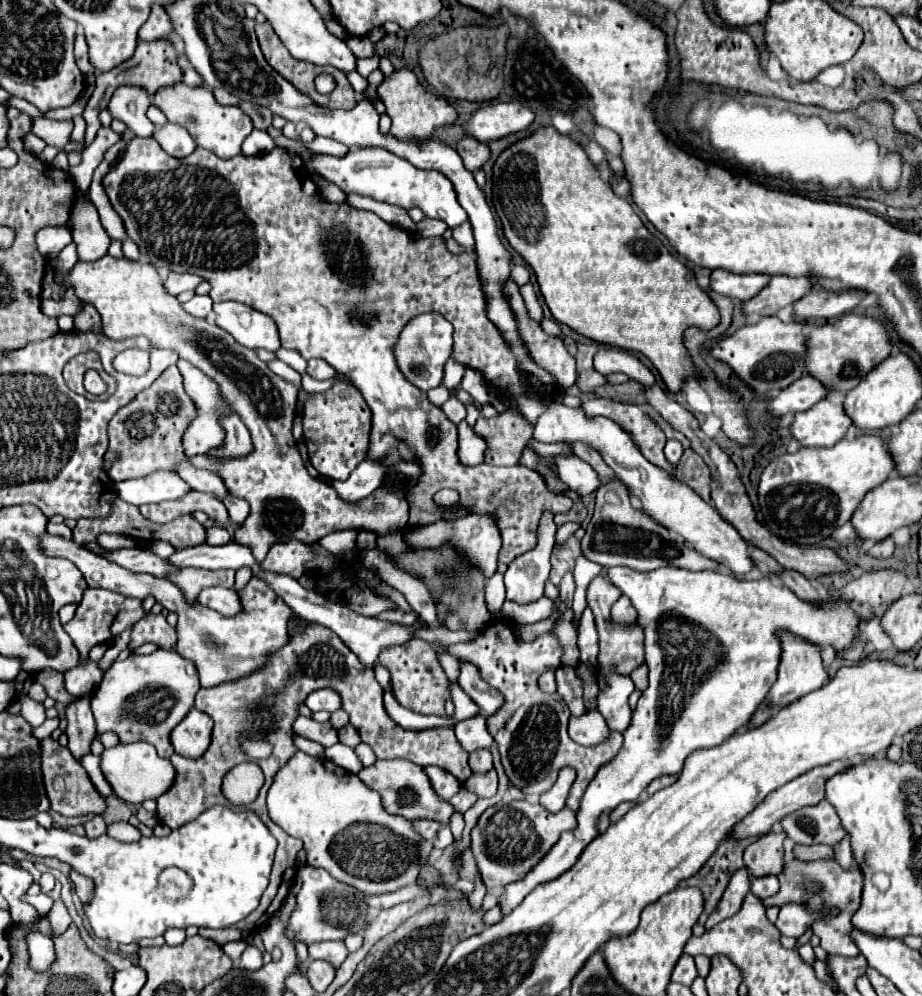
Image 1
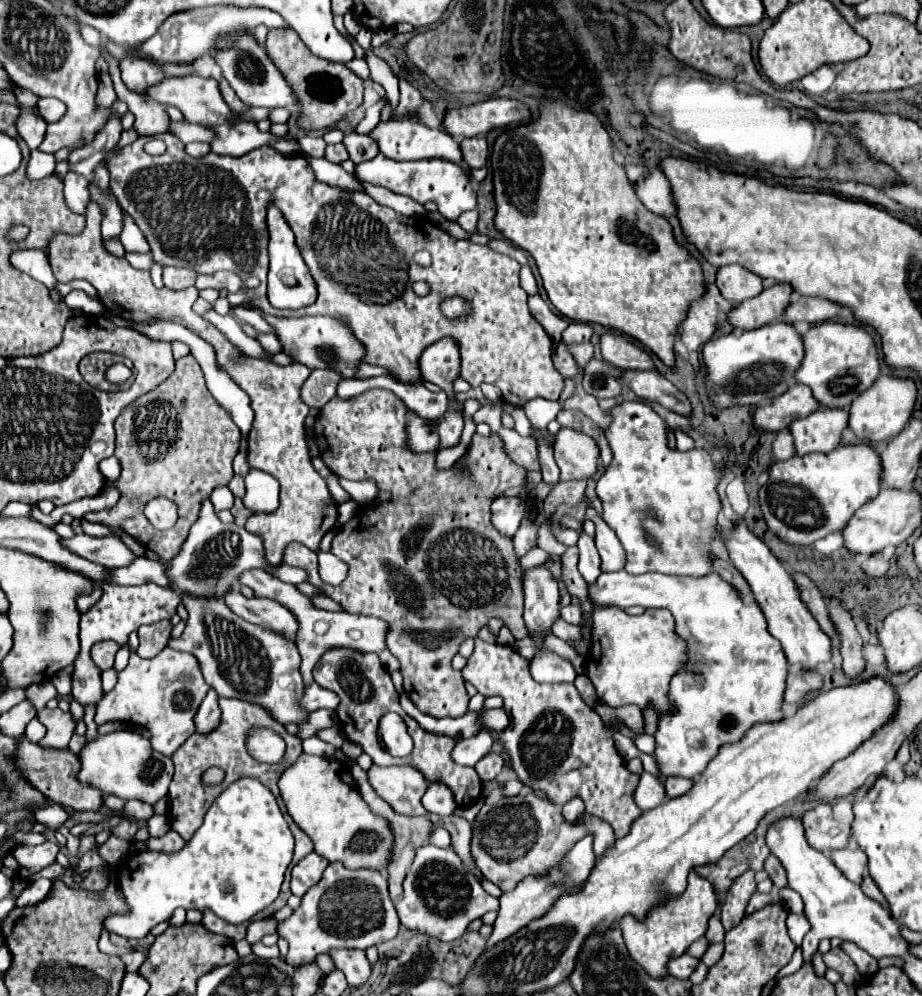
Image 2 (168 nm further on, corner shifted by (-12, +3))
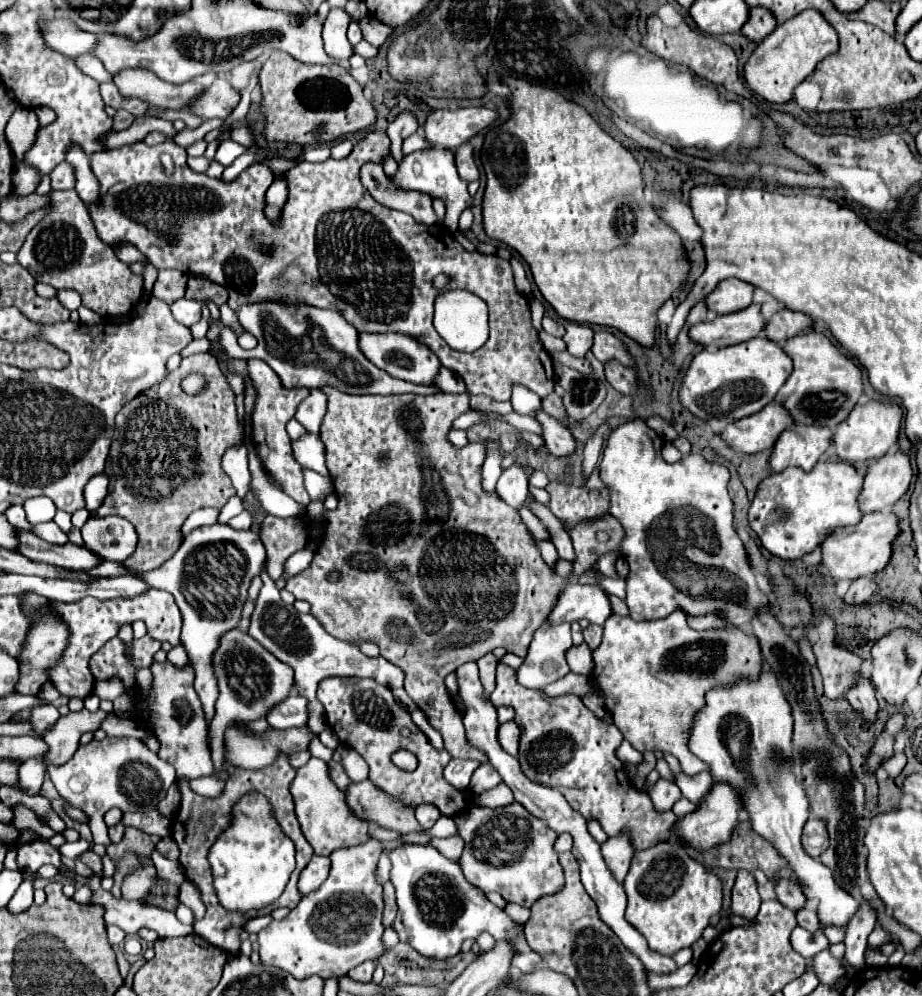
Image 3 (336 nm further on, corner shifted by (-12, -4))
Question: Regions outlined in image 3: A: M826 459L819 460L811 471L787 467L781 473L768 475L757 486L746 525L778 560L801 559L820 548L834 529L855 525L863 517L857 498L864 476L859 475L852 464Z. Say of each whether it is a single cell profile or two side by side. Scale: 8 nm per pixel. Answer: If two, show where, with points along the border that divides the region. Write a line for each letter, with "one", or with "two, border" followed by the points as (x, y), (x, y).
A: one

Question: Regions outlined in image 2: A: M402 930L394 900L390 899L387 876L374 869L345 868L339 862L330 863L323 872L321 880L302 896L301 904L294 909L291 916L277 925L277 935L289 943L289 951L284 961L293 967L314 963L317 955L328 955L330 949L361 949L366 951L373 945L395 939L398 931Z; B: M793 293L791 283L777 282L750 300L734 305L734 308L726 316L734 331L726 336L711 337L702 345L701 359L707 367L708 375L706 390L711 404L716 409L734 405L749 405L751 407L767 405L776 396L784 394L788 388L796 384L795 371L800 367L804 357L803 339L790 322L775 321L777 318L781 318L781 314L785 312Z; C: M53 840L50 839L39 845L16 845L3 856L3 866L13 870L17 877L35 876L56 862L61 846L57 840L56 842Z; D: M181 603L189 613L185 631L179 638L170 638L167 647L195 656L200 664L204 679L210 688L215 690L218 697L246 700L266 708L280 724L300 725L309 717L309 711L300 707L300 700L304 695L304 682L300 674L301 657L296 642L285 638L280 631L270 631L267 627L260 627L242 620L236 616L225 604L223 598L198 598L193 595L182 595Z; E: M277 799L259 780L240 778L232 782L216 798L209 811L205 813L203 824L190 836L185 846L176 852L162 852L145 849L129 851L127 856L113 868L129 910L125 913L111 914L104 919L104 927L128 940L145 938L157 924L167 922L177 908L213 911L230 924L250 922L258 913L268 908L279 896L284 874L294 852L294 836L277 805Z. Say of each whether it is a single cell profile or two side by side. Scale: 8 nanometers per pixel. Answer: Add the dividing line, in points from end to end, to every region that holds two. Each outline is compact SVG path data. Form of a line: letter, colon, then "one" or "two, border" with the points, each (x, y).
A: one
B: two, border (775, 321), (770, 321), (751, 329), (743, 328), (734, 331)
C: one
D: one
E: one

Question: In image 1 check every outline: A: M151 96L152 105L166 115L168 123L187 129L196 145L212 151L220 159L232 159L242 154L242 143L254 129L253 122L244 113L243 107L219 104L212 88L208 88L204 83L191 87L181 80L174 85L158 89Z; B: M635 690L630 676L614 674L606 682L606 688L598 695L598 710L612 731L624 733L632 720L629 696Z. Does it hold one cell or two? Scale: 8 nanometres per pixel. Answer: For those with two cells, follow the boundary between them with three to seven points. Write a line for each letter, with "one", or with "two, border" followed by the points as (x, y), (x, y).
A: one
B: one

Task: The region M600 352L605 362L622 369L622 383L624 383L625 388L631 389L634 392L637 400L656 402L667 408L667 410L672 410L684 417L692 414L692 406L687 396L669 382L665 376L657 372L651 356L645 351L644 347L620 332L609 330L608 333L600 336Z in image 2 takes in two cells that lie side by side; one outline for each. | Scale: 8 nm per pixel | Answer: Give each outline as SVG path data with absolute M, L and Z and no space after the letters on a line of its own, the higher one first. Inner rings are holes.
M612 332L600 336L602 359L616 368L624 370L655 370L655 364L644 347L622 335Z
M655 370L622 371L624 387L634 392L635 398L640 401L656 402L681 416L692 414L692 406L685 394L669 382L665 376Z

